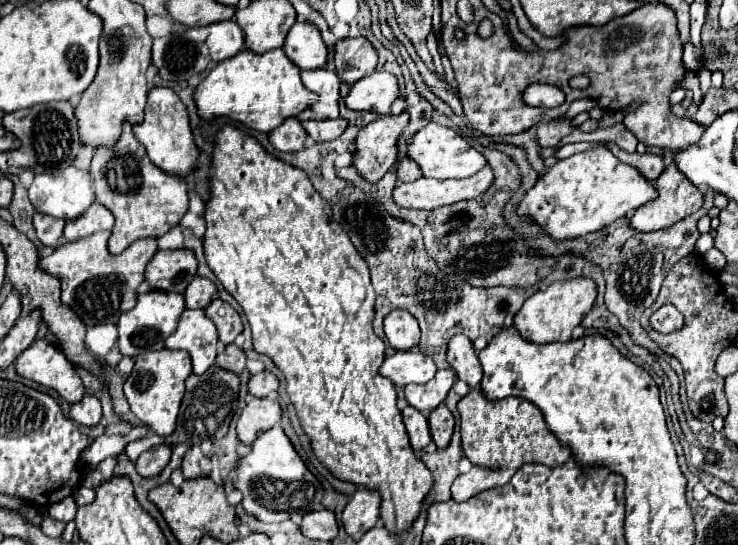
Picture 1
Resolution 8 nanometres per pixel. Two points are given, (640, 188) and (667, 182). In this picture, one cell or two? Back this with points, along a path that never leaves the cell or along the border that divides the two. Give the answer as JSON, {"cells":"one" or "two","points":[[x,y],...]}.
{"cells":"two","points":[[629,219],[641,206],[647,205],[649,202],[655,200],[656,190],[653,183]]}

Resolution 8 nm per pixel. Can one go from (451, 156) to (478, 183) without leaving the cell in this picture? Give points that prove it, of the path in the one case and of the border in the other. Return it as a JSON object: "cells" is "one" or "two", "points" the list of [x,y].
{"cells":"two","points":[[422,177],[437,180],[463,179],[476,174],[481,168],[488,166]]}

